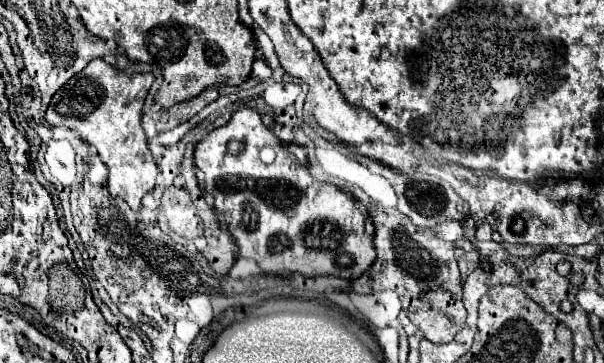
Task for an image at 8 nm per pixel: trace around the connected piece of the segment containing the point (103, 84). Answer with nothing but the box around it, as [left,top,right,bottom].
[46,59,158,211]

